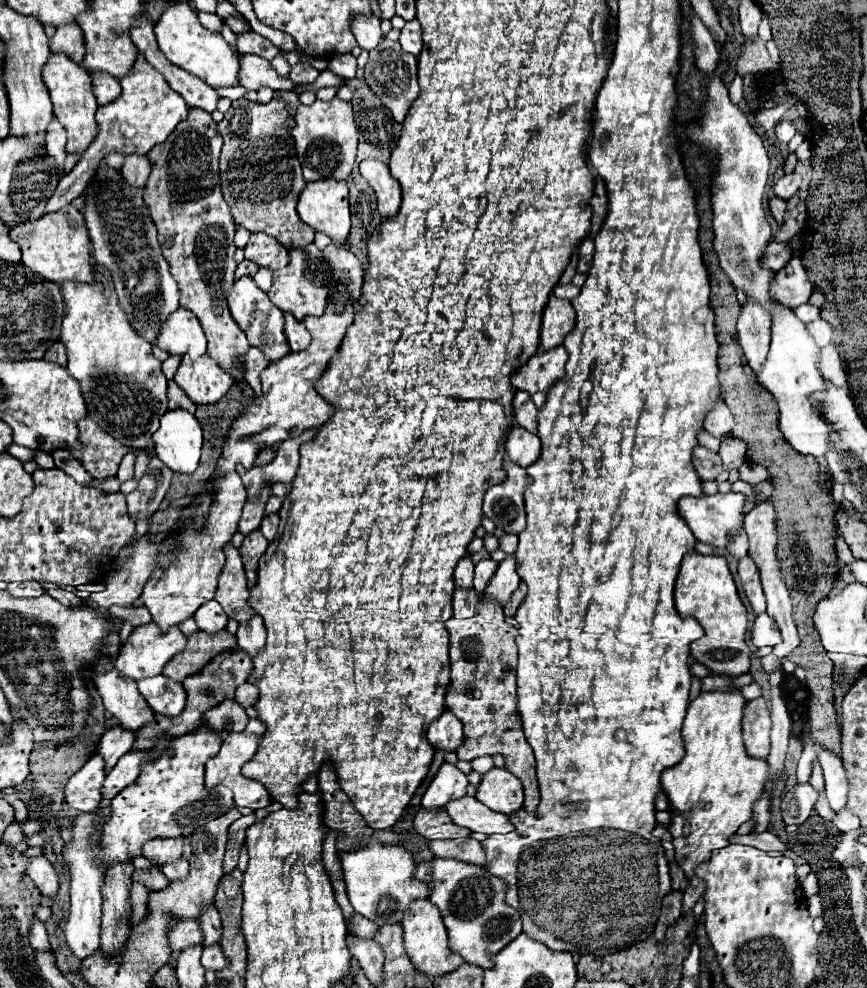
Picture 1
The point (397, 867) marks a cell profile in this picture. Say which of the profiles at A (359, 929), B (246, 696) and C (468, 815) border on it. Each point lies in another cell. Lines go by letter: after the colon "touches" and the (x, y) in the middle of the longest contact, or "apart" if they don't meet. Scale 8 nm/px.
A: touches (367, 918)
B: apart
C: apart

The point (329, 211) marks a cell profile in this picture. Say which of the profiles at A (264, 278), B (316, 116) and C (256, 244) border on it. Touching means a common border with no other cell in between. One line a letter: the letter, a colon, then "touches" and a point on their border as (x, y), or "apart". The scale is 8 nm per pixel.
A: apart
B: touches (326, 178)
C: apart

